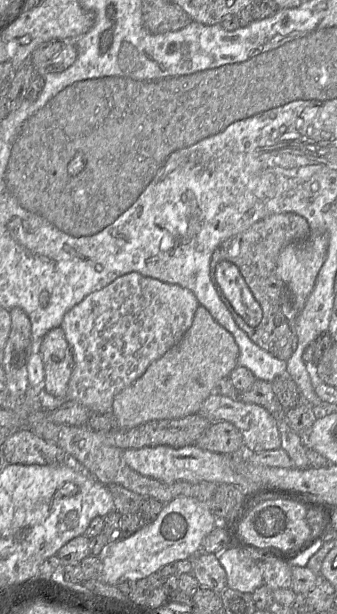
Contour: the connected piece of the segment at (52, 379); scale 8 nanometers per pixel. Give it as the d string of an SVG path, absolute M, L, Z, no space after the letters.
M61 327L51 329L39 347L45 378L43 388L51 395L65 398L74 369L71 347Z

